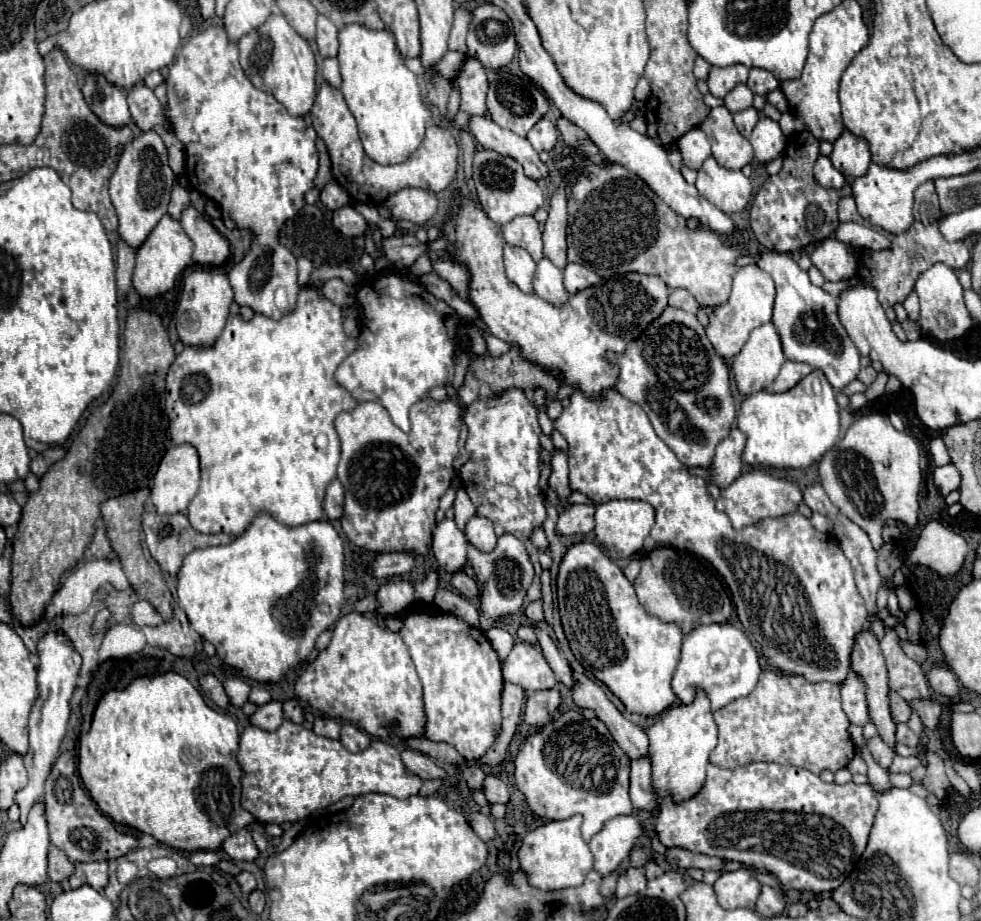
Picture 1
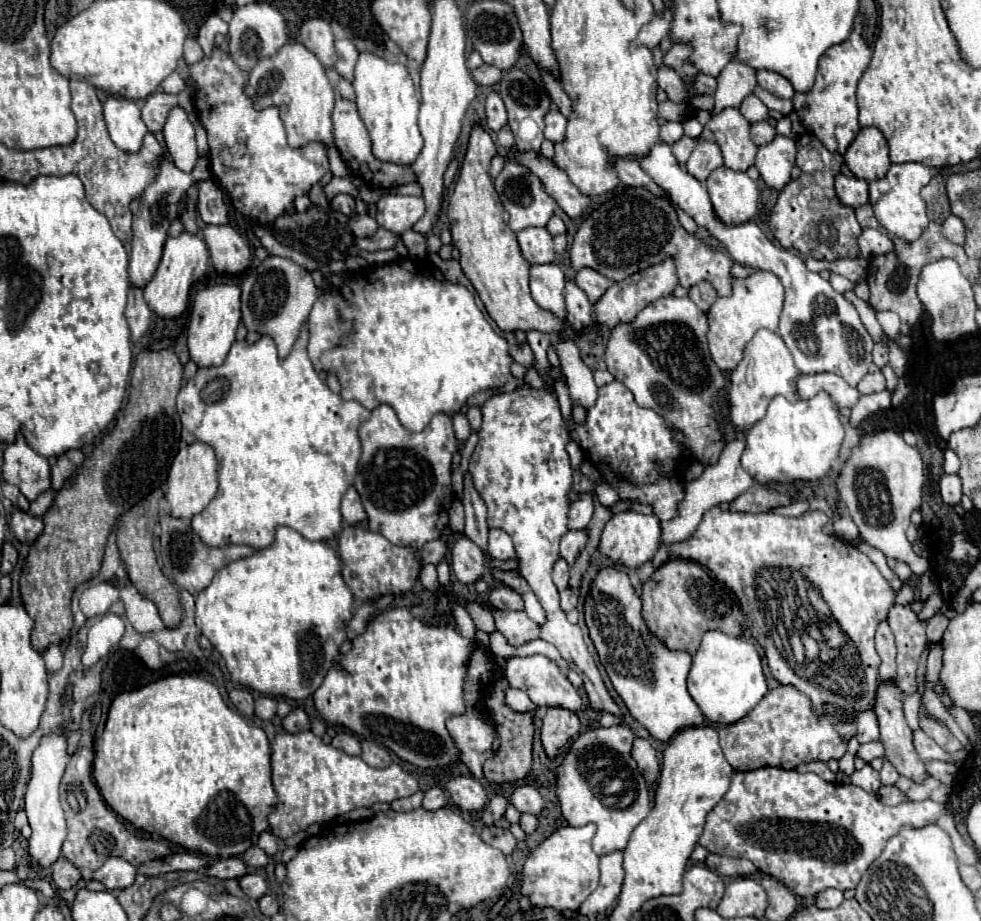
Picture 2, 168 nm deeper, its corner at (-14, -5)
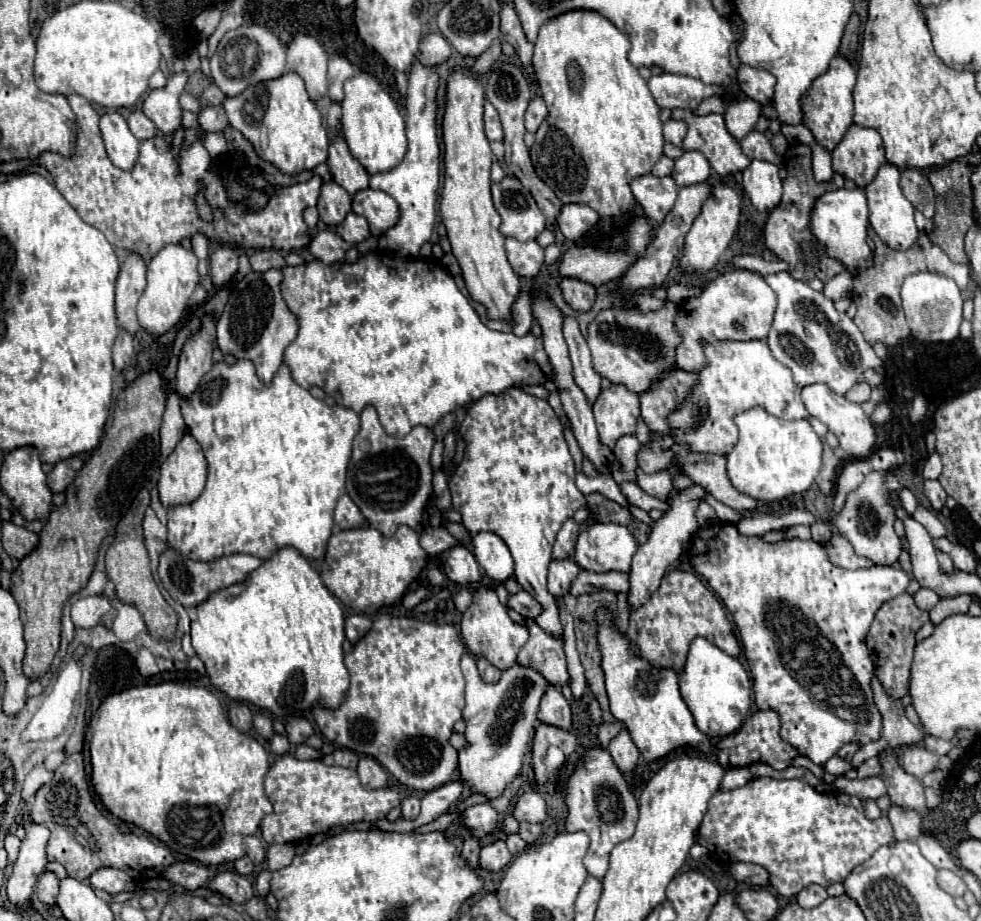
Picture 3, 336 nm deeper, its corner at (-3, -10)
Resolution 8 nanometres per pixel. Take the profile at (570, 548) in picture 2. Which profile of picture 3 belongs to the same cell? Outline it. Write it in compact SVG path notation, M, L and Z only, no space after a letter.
M551 560L549 564L549 592L553 596L565 596L569 592L571 580L577 576L579 566L571 560Z

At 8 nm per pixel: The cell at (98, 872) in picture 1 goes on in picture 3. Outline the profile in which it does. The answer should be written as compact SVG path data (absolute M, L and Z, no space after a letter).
M99 868L91 874L89 878L91 886L97 890L105 890L109 894L119 894L119 892L133 892L135 882L131 880L129 874L117 868Z

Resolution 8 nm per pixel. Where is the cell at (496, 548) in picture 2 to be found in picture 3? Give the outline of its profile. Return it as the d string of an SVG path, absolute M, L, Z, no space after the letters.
M479 532L473 538L473 554L487 576L495 582L505 582L513 576L513 558L507 544L493 532Z

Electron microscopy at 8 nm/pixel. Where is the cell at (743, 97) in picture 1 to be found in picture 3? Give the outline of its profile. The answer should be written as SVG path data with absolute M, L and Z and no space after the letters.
M751 98L731 102L725 112L727 130L735 140L741 140L755 128L755 122L761 114L763 114L763 106Z

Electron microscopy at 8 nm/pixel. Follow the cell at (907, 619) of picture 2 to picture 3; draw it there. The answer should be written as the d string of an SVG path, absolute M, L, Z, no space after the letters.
M903 594L903 596L897 596L895 600L885 602L875 614L875 620L867 636L867 646L871 650L875 674L879 676L887 694L893 698L903 698L907 694L909 670L911 670L913 650L915 650L915 632L927 620L929 620L929 614L925 610L919 610L909 594Z

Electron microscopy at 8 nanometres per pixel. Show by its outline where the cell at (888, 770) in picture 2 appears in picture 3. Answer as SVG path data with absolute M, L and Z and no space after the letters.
M837 776L837 780L831 784L835 792L845 792L851 796L859 796L861 800L877 800L879 796L885 794L885 784L879 776L871 776L865 780L849 780L847 776Z

